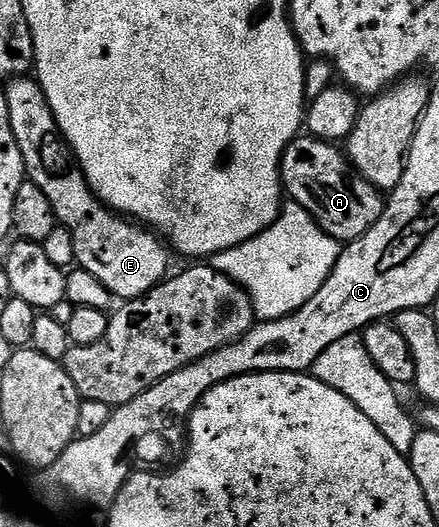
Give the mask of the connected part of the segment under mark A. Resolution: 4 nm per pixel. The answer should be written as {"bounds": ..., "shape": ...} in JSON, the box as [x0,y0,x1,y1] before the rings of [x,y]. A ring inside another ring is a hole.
{"bounds":[283,133,385,241],"shape":[[[310,133],[300,134],[287,146],[287,151],[283,154],[283,186],[286,194],[310,211],[330,235],[340,241],[350,241],[362,237],[378,221],[385,206],[385,195],[370,180],[364,179],[346,154],[335,147],[338,146],[334,142],[317,139]]]}

